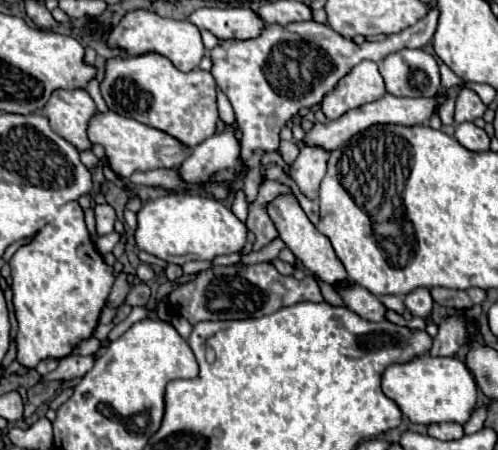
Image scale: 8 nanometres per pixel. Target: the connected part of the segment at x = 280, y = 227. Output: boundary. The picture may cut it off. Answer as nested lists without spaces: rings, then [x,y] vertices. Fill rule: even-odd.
[[[292,192],[280,194],[280,196],[276,196],[272,202],[268,202],[268,204],[266,204],[266,212],[268,212],[270,220],[274,222],[274,226],[276,226],[276,230],[278,230],[278,236],[280,236],[280,238],[284,240],[284,244],[292,250],[292,254],[304,262],[304,266],[306,266],[310,272],[314,272],[316,276],[320,276],[320,278],[322,278],[324,282],[328,282],[330,286],[336,286],[338,282],[348,280],[348,274],[346,274],[342,262],[336,258],[330,240],[328,240],[324,234],[320,234],[320,232],[316,230],[316,226],[308,220],[308,216],[306,216],[304,210],[300,208],[300,204],[298,204],[298,200],[296,200],[296,196],[294,196]]]

